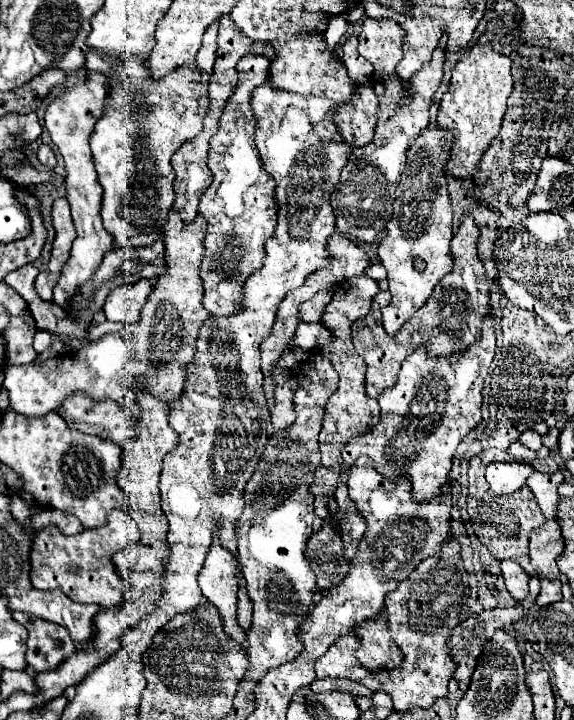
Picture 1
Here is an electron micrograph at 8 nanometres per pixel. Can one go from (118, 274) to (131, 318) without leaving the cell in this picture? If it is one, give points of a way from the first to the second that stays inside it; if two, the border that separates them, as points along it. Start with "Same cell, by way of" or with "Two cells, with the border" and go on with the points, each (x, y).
Two cells, with the border (102, 313), (104, 302), (112, 290), (120, 286), (126, 286), (126, 284), (134, 284), (134, 282), (141, 279), (149, 280)

